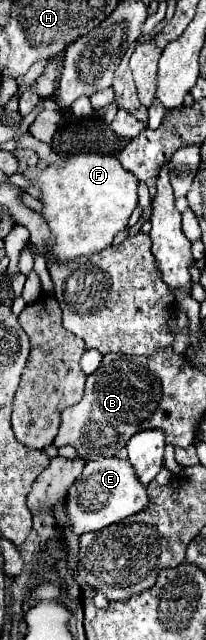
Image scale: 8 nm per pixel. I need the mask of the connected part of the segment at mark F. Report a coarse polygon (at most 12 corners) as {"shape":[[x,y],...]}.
{"shape":[[110,155],[30,167],[72,261],[112,245],[138,205],[138,179]]}

